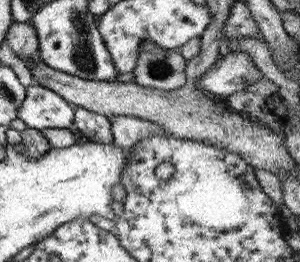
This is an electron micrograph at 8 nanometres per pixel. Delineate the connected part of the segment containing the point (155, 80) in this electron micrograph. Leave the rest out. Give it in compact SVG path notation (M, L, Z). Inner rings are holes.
M143 41L138 46L136 63L132 67L133 81L139 86L157 90L171 91L181 88L186 83L185 68L186 60L176 50L165 50L152 42Z

